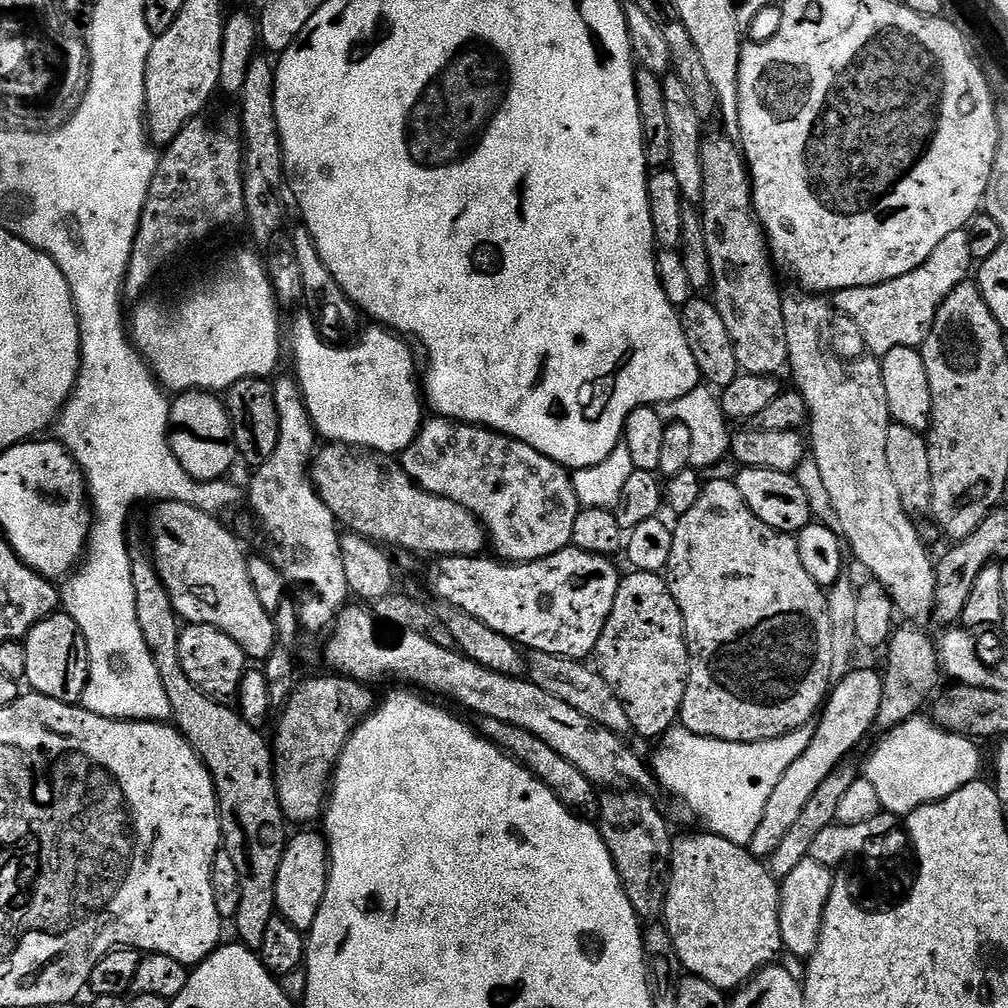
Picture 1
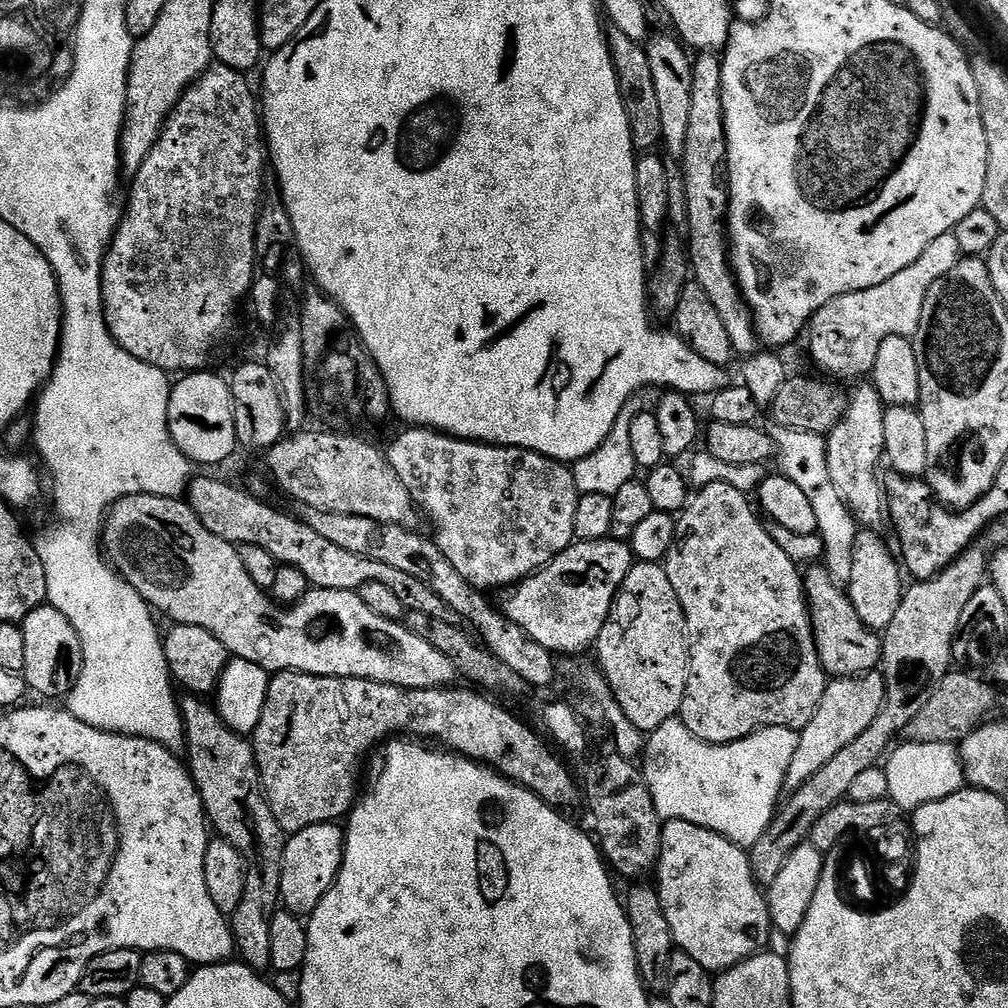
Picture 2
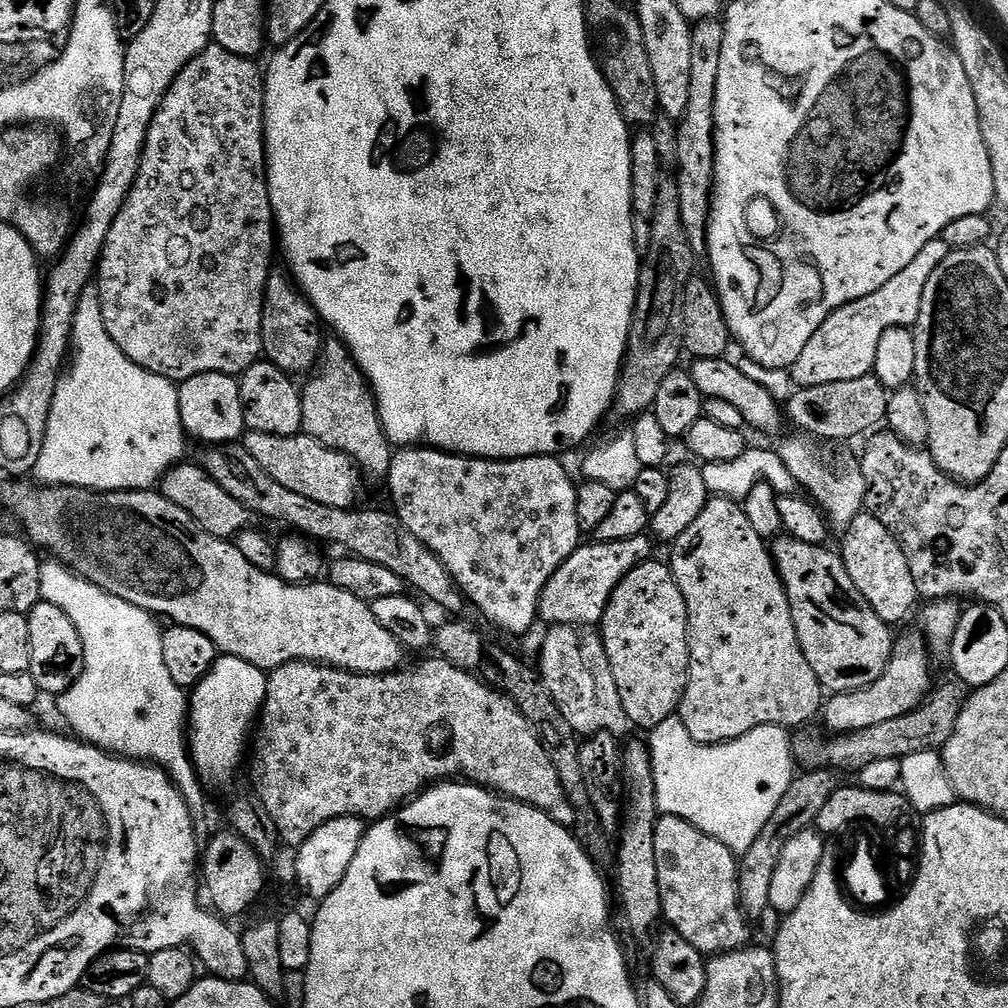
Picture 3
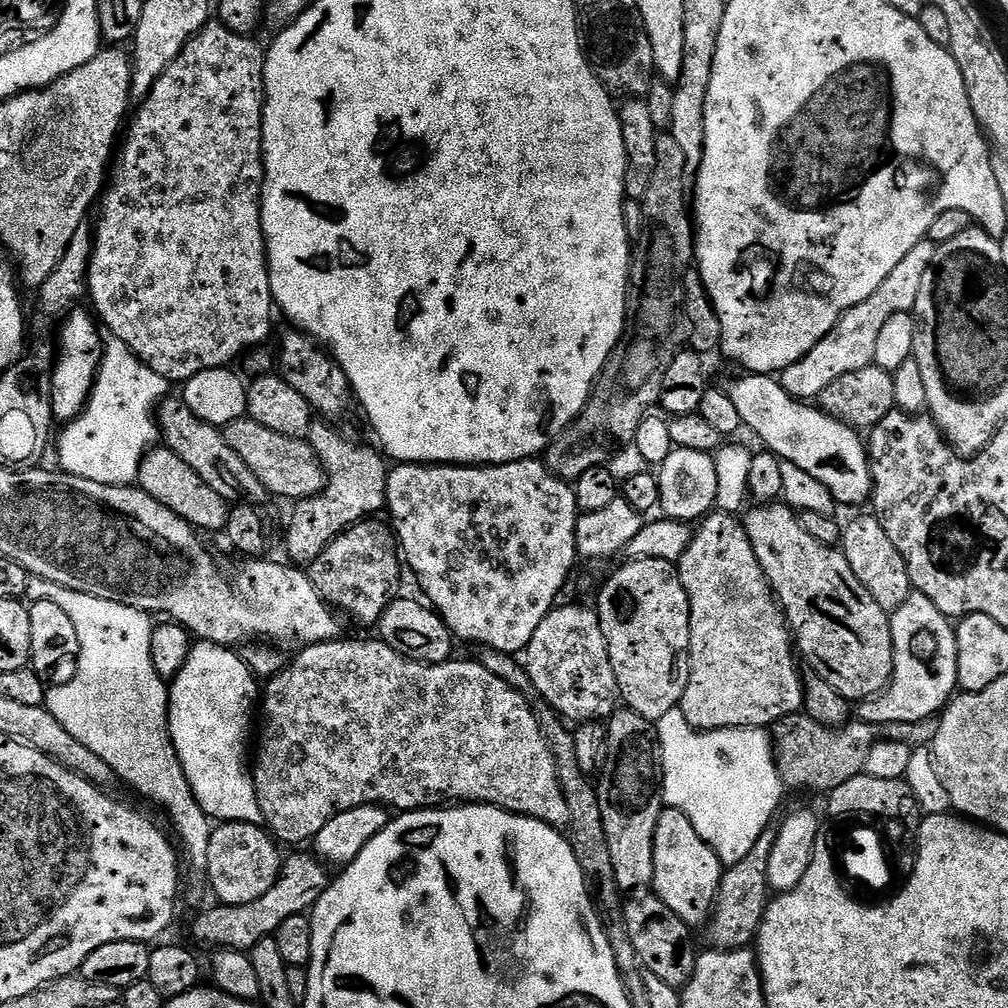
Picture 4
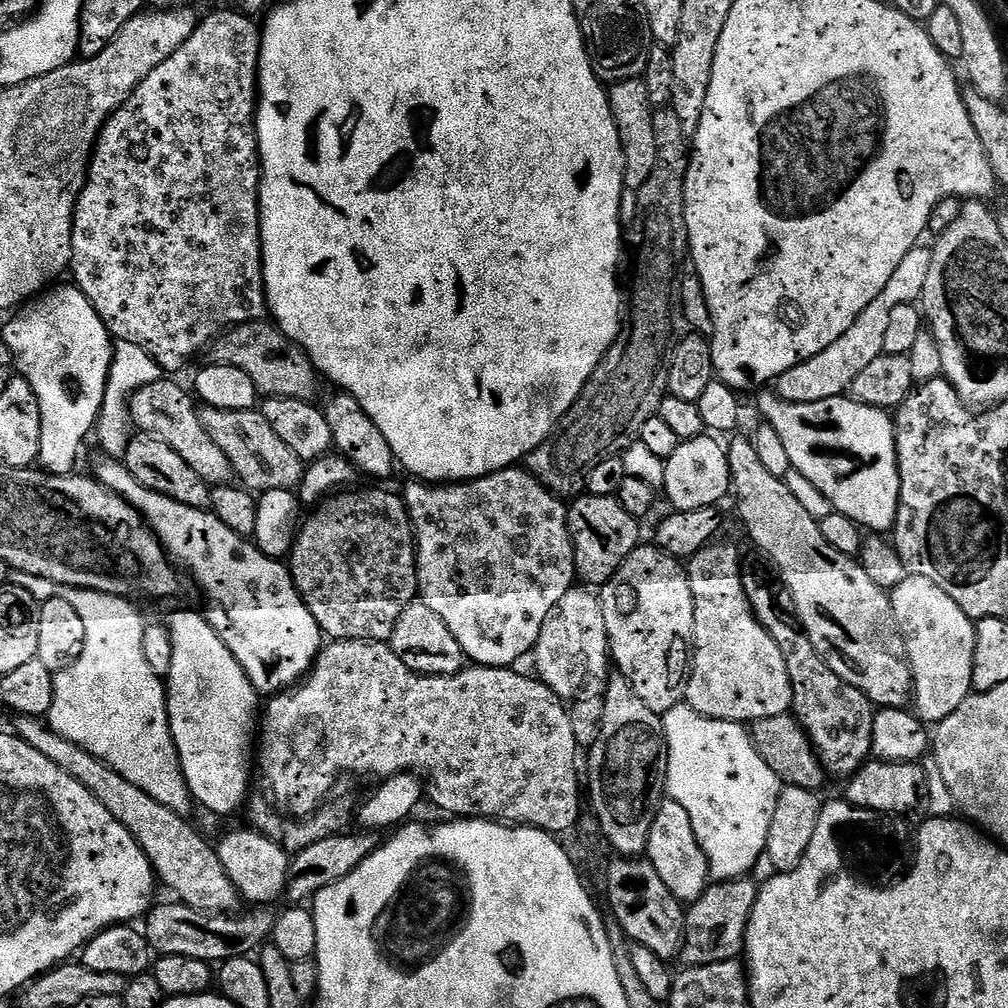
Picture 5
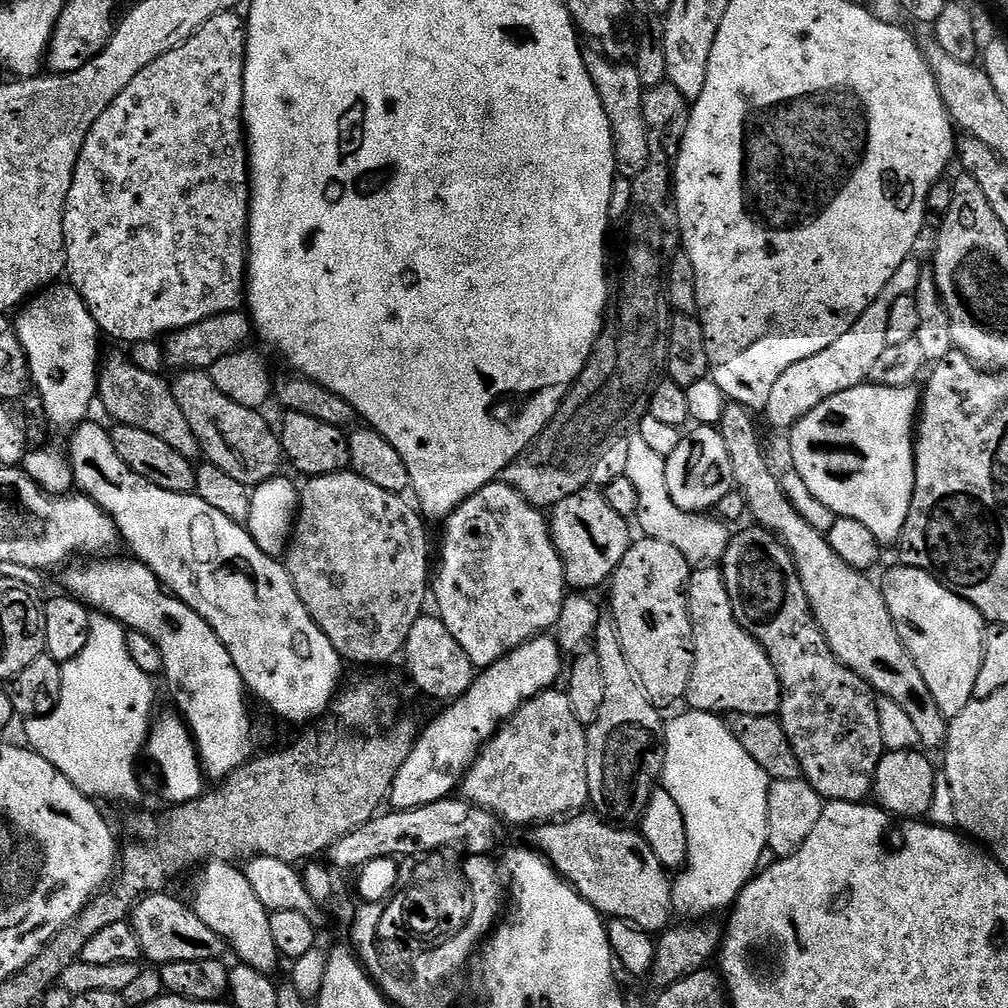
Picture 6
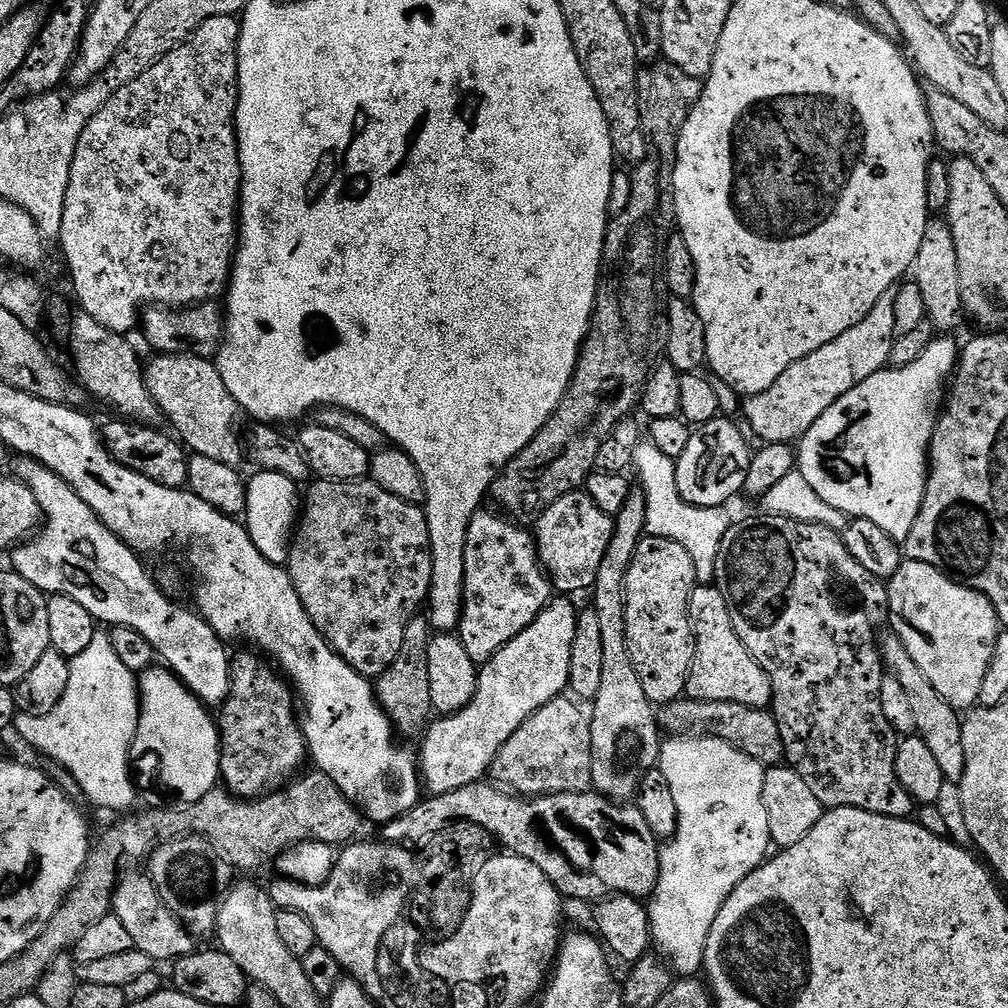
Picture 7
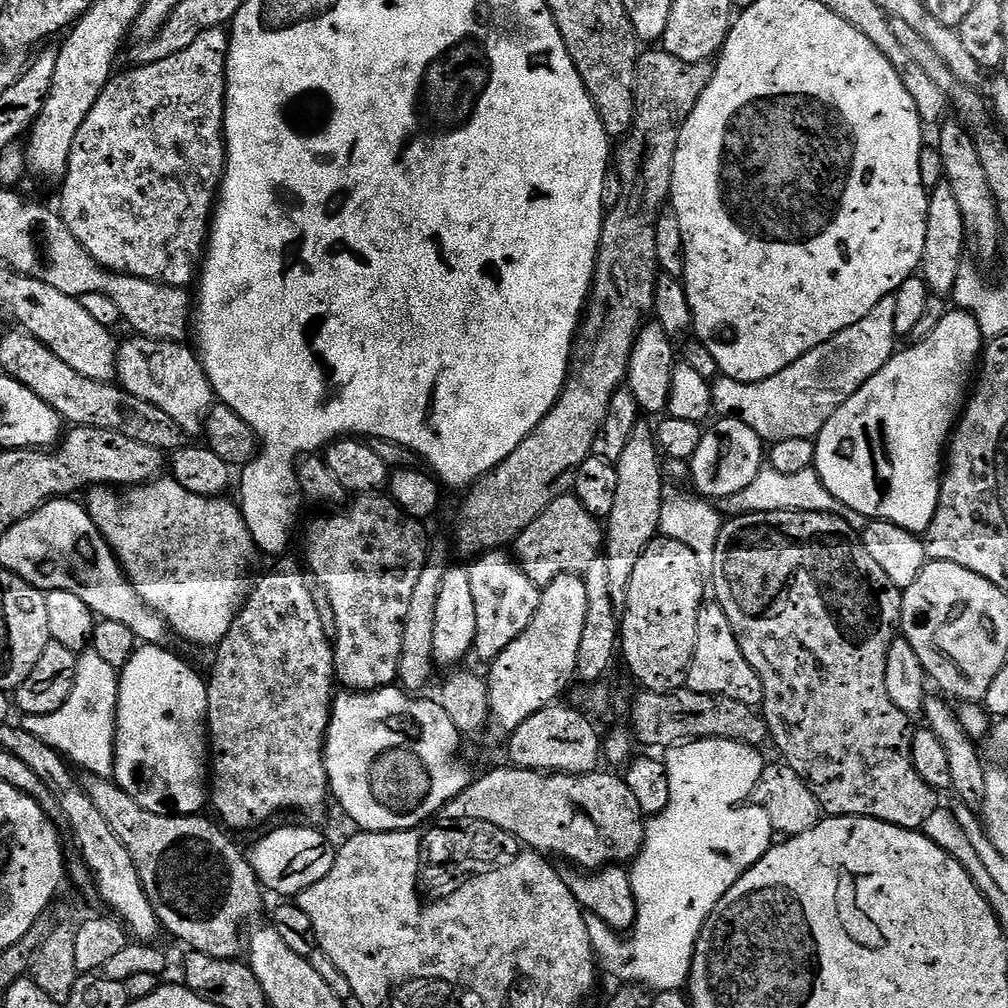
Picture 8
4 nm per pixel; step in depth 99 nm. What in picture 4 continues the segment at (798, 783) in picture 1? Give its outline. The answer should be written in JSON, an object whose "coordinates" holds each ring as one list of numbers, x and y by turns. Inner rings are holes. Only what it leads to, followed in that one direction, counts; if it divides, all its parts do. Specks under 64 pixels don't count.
{"coordinates":[[917,591,891,613,890,619,894,646,892,683,879,696,859,705,859,719,865,724,901,724,939,717,958,692,958,642,953,621]]}

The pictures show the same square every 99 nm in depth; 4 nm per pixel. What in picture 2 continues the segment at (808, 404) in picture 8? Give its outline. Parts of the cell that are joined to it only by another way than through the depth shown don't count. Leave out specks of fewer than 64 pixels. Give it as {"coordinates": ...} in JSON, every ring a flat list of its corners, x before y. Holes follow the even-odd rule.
{"coordinates":[[955,231,947,232,942,234,942,238,934,238,934,242,922,250,922,258,906,266,906,270,894,274,894,278,886,278,886,282,870,286,870,290,842,294,834,298,834,302,822,306,822,310,814,314,810,325,812,334,808,348,812,351,813,362,832,376,867,377,874,366,874,358,878,358,878,346,882,346,886,338,915,337,922,322,922,306,926,306,930,286,934,286,940,278,946,278,961,258]]}

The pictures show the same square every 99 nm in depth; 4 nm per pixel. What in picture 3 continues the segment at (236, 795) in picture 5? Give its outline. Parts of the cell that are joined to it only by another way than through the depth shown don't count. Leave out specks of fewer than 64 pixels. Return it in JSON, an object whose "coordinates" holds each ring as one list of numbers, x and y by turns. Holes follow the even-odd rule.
{"coordinates":[[227,654,217,655,212,669,204,675,202,682,191,689,187,719,190,725,190,751,205,785,228,784,235,778,240,759,246,756,250,729,257,723,260,709,264,707,267,689,265,669]]}

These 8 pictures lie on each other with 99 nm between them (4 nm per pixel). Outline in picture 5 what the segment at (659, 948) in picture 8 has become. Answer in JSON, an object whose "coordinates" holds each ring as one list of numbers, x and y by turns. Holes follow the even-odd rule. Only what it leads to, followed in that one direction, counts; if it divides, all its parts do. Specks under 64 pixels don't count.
{"coordinates":[[681,702,670,711,663,713,664,737,668,743,668,783,667,795,686,814,690,814,690,826,694,826,694,838,706,854,708,875,713,881,739,880,747,877,748,872,767,853,770,822,774,818,774,806,782,785,778,774,762,762,758,750,752,741,751,731,743,724,711,720,698,714,686,702]]}

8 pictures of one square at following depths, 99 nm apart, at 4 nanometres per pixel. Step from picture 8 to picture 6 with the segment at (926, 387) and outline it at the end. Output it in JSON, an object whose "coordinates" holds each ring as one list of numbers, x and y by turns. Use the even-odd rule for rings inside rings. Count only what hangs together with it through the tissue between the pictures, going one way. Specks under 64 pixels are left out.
{"coordinates":[[865,382,834,398,826,398,822,406,814,406,806,418,802,418,790,430,792,436,791,467,800,475,802,482,810,486,810,494,830,506,837,517,845,516,862,522,874,534,881,546,895,545,906,526,910,514,910,502,916,485,916,458,914,433,918,427,918,413,922,403,919,387,890,388]]}

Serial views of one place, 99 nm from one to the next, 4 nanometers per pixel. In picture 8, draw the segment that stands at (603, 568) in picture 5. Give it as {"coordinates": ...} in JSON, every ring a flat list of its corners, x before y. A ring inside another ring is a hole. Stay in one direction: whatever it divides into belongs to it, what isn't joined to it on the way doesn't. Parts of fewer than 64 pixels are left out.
{"coordinates":[[575,494,559,496,516,537,514,556,526,578,543,589,559,576,583,577,584,572,590,570,591,564,601,559,604,533,601,521,592,517,590,510,578,502]]}

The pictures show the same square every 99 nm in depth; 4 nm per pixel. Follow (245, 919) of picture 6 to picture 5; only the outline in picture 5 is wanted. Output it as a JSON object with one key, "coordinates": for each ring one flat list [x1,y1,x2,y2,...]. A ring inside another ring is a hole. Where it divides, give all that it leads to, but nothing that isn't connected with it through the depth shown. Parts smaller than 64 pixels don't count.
{"coordinates":[[16,716,15,735,26,741,31,748,38,750,38,754,46,754,50,762,54,762,70,778,82,782,110,814,126,830,130,830,132,837,138,842,146,858,152,863,157,881,164,884,173,892,175,899,188,908,209,914,232,914,241,907,241,897,230,878,222,870,222,862,218,858,215,847,207,844,194,829,188,825,189,821,174,810,162,806,150,794,138,790,134,782,126,782,120,774,108,764,94,758,82,750,78,745,64,740,48,727,43,719,34,716]]}

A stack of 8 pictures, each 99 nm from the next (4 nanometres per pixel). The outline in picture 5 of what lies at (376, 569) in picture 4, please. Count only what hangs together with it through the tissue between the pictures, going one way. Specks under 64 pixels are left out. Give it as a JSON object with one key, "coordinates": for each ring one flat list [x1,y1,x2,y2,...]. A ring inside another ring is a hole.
{"coordinates":[[368,486,365,492,352,492,347,494,336,494,327,502,321,503,315,509,312,517,305,519,298,529,296,540,292,543,290,553,290,571,292,581,295,582,300,597,304,604,314,614,314,622,318,622,321,633,329,641,334,640,370,640,373,642,391,641,394,628,398,626,398,620,402,618,405,608,409,608,418,596,418,574,416,573,416,535,412,533,412,519,408,516,408,508,404,505,403,499,392,492,387,492,384,486]]}

